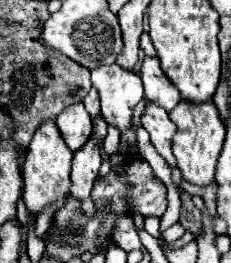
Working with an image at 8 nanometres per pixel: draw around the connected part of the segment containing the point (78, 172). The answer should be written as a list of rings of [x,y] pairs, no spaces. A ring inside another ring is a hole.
[[[102,116],[94,118],[94,130],[90,140],[78,150],[74,152],[74,160],[72,160],[72,190],[70,194],[82,200],[82,210],[84,214],[90,218],[94,216],[94,204],[90,200],[90,190],[94,184],[94,178],[98,176],[100,170],[100,144],[106,138],[108,132],[108,124],[106,120],[102,120]]]

